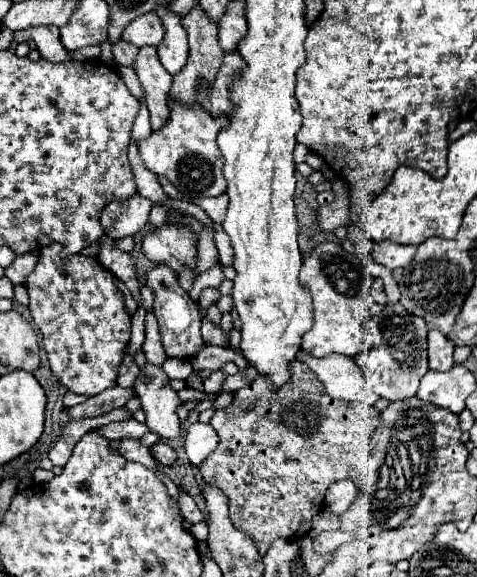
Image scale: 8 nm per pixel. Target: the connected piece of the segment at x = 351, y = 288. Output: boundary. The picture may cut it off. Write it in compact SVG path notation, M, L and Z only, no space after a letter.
M324 241L318 243L310 255L304 257L300 279L312 293L314 325L302 337L302 349L312 357L326 357L330 353L342 353L348 357L364 353L370 345L364 343L362 323L368 317L368 289L372 275L366 271L360 257L350 255L342 245Z

